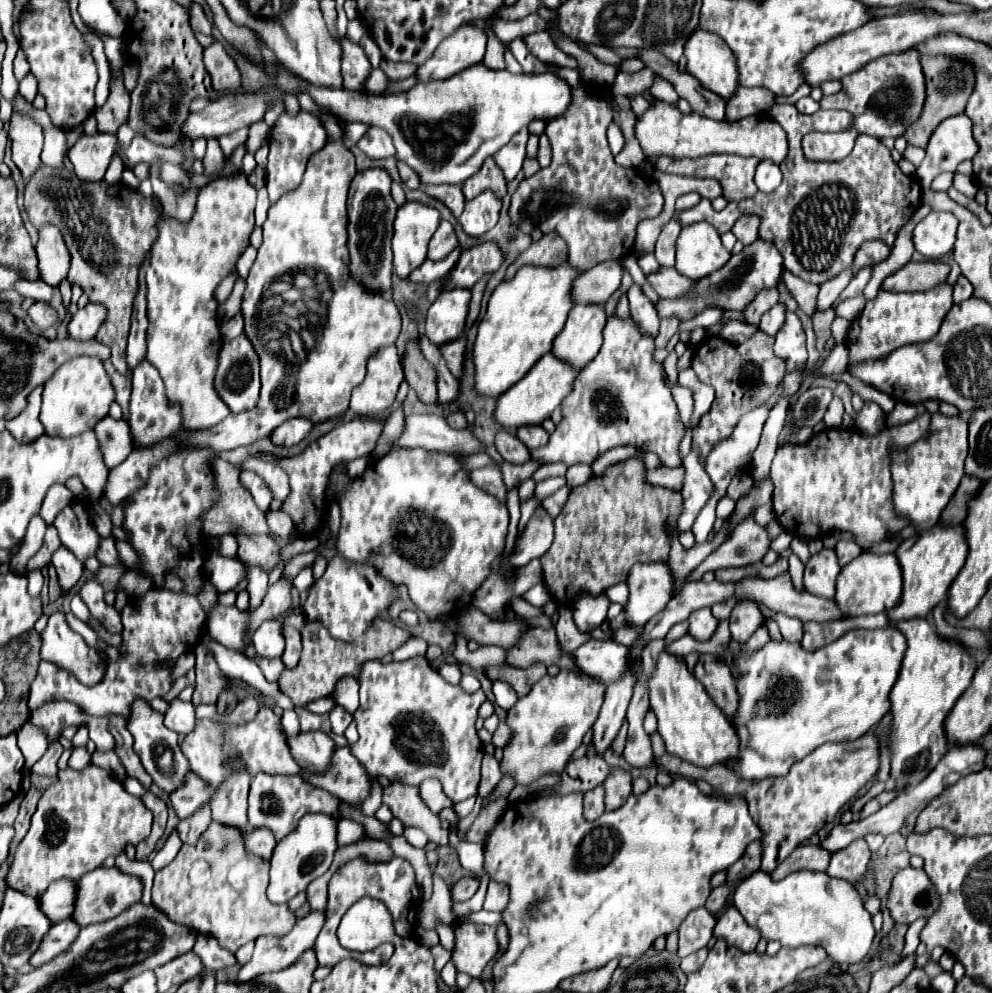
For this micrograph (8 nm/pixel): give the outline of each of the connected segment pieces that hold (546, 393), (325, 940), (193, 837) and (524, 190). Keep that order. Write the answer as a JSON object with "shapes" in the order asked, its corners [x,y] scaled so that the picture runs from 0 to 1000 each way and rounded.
{"shapes":[[[[551,354],[551,359],[547,359],[543,367],[539,367],[539,371],[535,371],[535,375],[531,375],[531,379],[523,383],[523,387],[515,389],[511,395],[507,395],[507,399],[501,401],[497,423],[503,425],[503,429],[507,431],[545,427],[549,421],[555,419],[555,415],[566,407],[566,403],[576,395],[576,389],[582,377],[584,377],[582,371],[572,369],[570,365],[561,363],[555,354]]],[[[364,862],[356,864],[354,868],[346,870],[334,884],[332,888],[332,908],[330,908],[330,928],[318,949],[318,963],[322,967],[322,973],[338,973],[342,967],[348,965],[358,965],[364,967],[366,971],[378,971],[378,959],[368,961],[368,959],[352,959],[342,951],[342,945],[338,943],[340,935],[342,935],[342,926],[346,924],[346,918],[350,918],[350,914],[354,910],[358,910],[360,906],[364,906],[366,902],[372,904],[380,904],[384,908],[390,910],[390,914],[396,920],[396,931],[398,931],[398,939],[402,943],[414,943],[414,939],[420,935],[420,916],[424,912],[424,898],[420,894],[418,888],[418,878],[416,872],[406,866],[406,864],[396,864],[394,868],[372,868]]],[[[205,810],[205,814],[201,814],[201,818],[197,818],[195,822],[191,822],[189,826],[182,826],[178,836],[180,842],[186,850],[197,850],[201,846],[201,842],[209,836],[213,828],[213,814],[211,810]]],[[[525,38],[517,40],[513,48],[529,73],[555,70],[570,79],[578,89],[578,103],[572,113],[551,123],[549,135],[557,147],[557,163],[539,177],[525,181],[523,189],[515,197],[515,226],[529,236],[535,236],[539,230],[547,236],[564,236],[574,250],[572,264],[582,274],[590,274],[604,264],[634,256],[638,252],[642,226],[668,213],[668,195],[660,181],[646,173],[642,175],[638,169],[620,165],[610,137],[610,131],[618,121],[618,111],[614,107],[616,95],[600,95],[580,68],[559,68],[547,64],[531,52]]]]}

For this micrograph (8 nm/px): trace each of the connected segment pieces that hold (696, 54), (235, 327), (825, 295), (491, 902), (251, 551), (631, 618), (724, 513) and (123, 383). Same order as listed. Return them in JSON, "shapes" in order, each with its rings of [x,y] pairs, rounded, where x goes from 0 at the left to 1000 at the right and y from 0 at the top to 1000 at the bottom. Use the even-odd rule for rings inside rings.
{"shapes":[[[[703,28],[691,44],[693,73],[701,77],[709,89],[735,101],[743,89],[741,56],[731,40],[723,34]]],[[[239,314],[235,320],[223,324],[223,334],[225,334],[225,342],[227,344],[239,340],[245,334],[245,316]]],[[[858,266],[858,270],[852,270],[850,274],[846,274],[846,278],[842,278],[842,282],[828,286],[826,298],[824,298],[824,312],[836,310],[844,302],[844,298],[852,292],[852,288],[858,284],[858,280],[860,280],[860,266]]],[[[495,888],[493,896],[491,896],[491,902],[489,902],[487,914],[495,916],[495,918],[505,918],[511,912],[511,908],[513,908],[511,890],[499,890],[499,888]]],[[[237,538],[241,548],[241,564],[247,568],[261,568],[273,574],[279,568],[281,550],[273,540],[241,540]]],[[[672,566],[640,568],[640,572],[636,572],[632,580],[632,586],[634,586],[634,606],[630,608],[630,616],[632,616],[632,628],[636,630],[650,630],[664,614],[672,610],[672,606],[678,600],[676,576],[672,576]]],[[[735,499],[727,502],[727,504],[723,506],[723,520],[729,522],[729,524],[733,524],[733,520],[739,516],[739,512],[741,512],[741,504],[737,504]]],[[[110,363],[106,365],[106,373],[108,373],[108,377],[112,381],[112,387],[116,391],[116,397],[118,397],[116,403],[124,413],[124,423],[128,423],[128,411],[130,411],[130,401],[132,401],[132,383],[128,383],[120,375],[116,375],[116,369]]]]}

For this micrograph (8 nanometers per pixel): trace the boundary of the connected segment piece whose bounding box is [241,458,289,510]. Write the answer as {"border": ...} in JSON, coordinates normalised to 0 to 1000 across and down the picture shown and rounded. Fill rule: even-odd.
{"border":[[[251,461],[243,467],[245,471],[249,473],[257,473],[269,489],[273,489],[275,493],[275,505],[272,512],[275,514],[281,514],[283,512],[283,506],[287,504],[287,499],[291,497],[291,483],[289,483],[289,477],[277,469],[277,467],[269,467],[269,465],[263,465],[263,463],[257,463],[257,461]]]}

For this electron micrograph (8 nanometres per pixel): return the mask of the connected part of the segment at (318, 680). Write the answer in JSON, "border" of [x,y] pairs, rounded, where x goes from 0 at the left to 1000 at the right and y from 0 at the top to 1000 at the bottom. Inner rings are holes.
{"border":[[[380,622],[378,628],[374,628],[374,632],[356,647],[338,645],[322,626],[309,626],[309,630],[303,634],[303,638],[305,638],[303,667],[297,675],[287,675],[281,683],[283,695],[299,711],[307,711],[316,705],[334,701],[338,695],[338,689],[344,681],[360,681],[362,671],[366,667],[382,665],[382,663],[394,659],[404,649],[408,649],[412,642],[416,642],[416,638],[412,634],[406,634],[400,628],[396,628],[394,624],[384,624],[384,622]]]}

